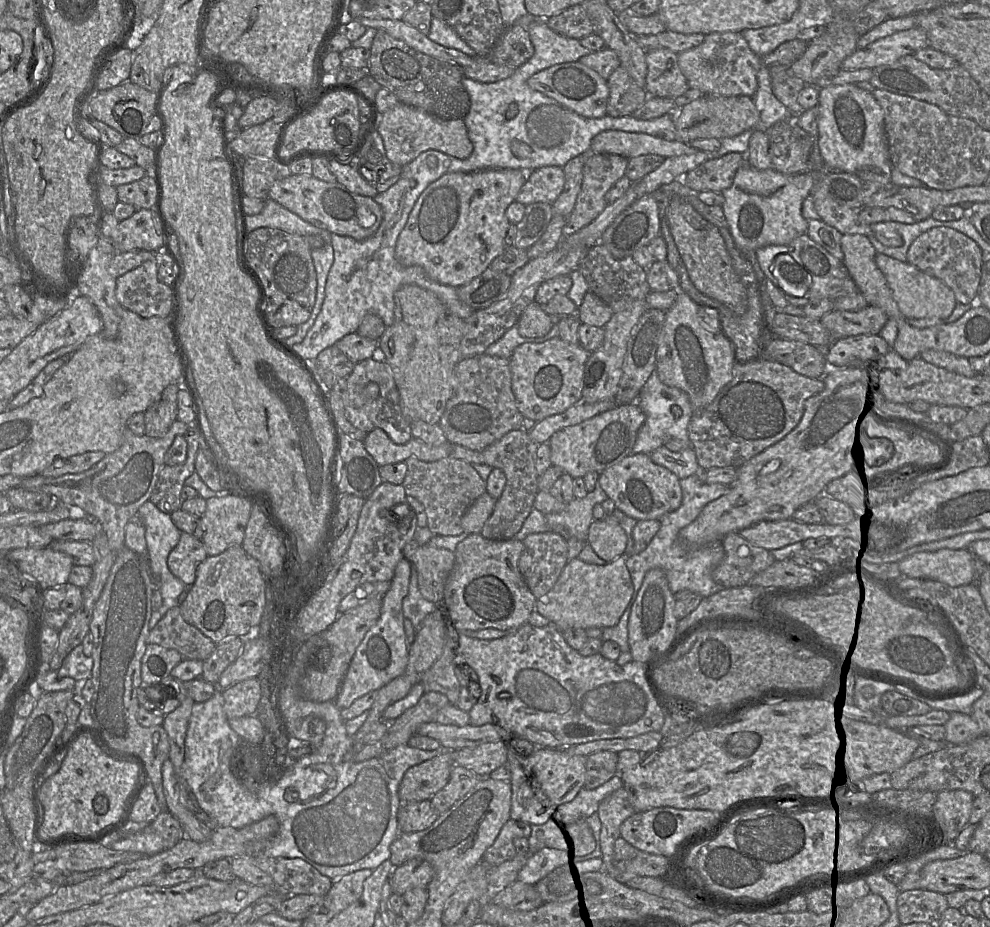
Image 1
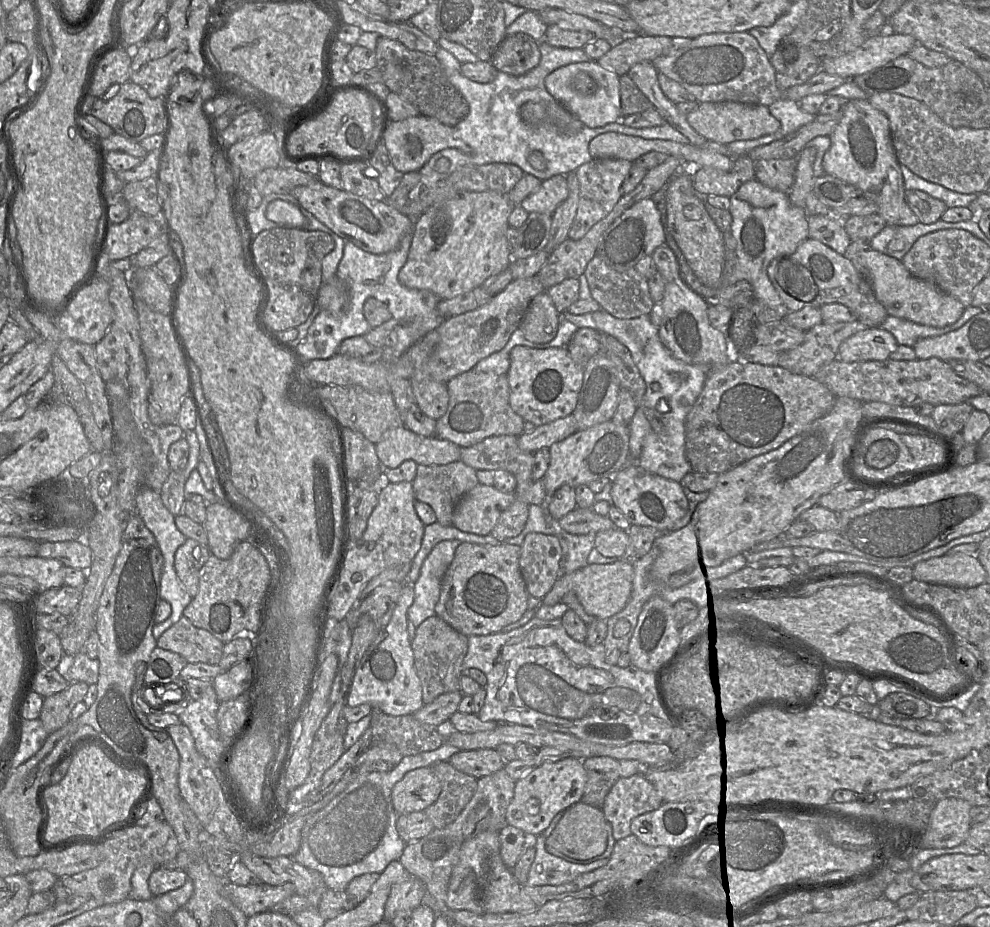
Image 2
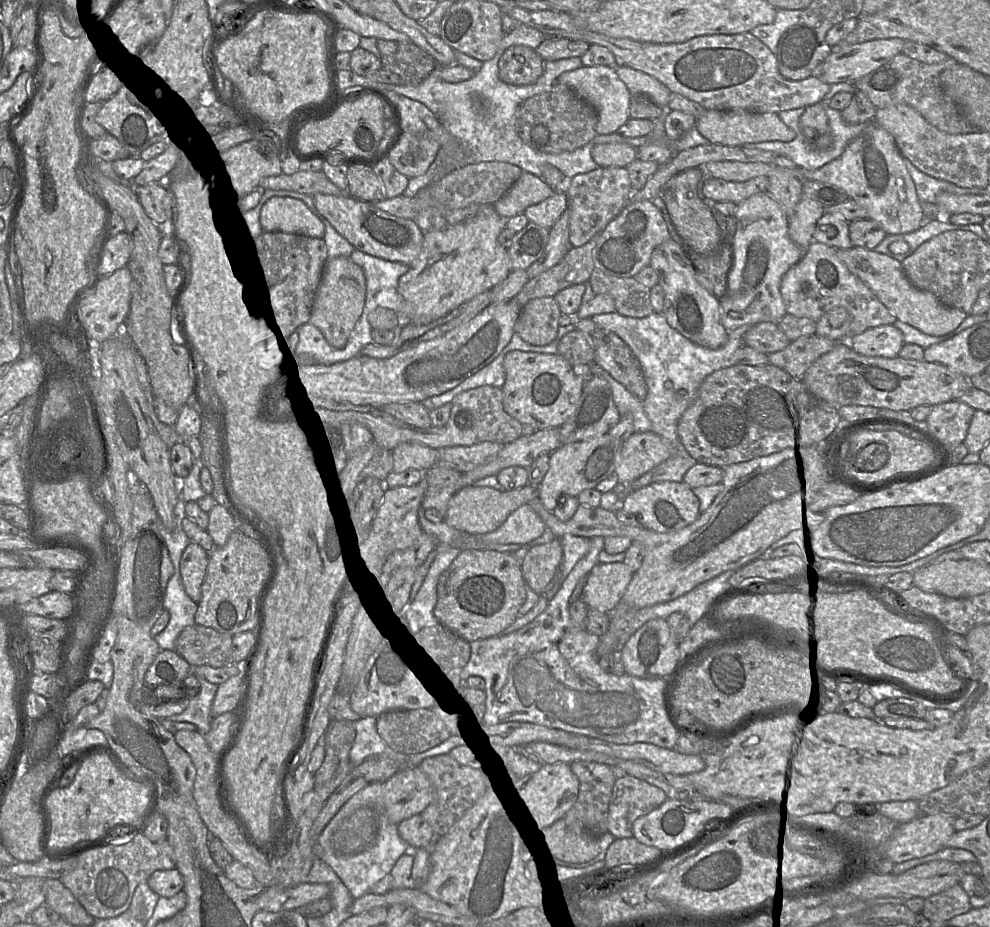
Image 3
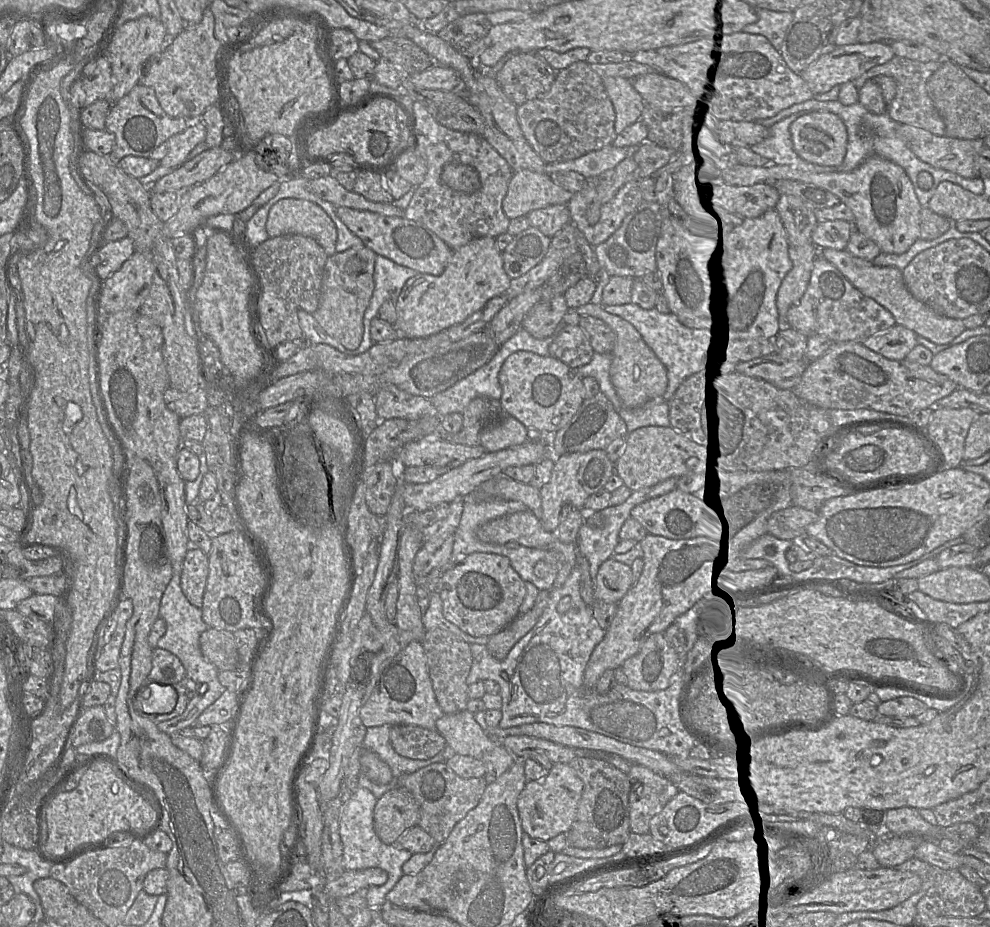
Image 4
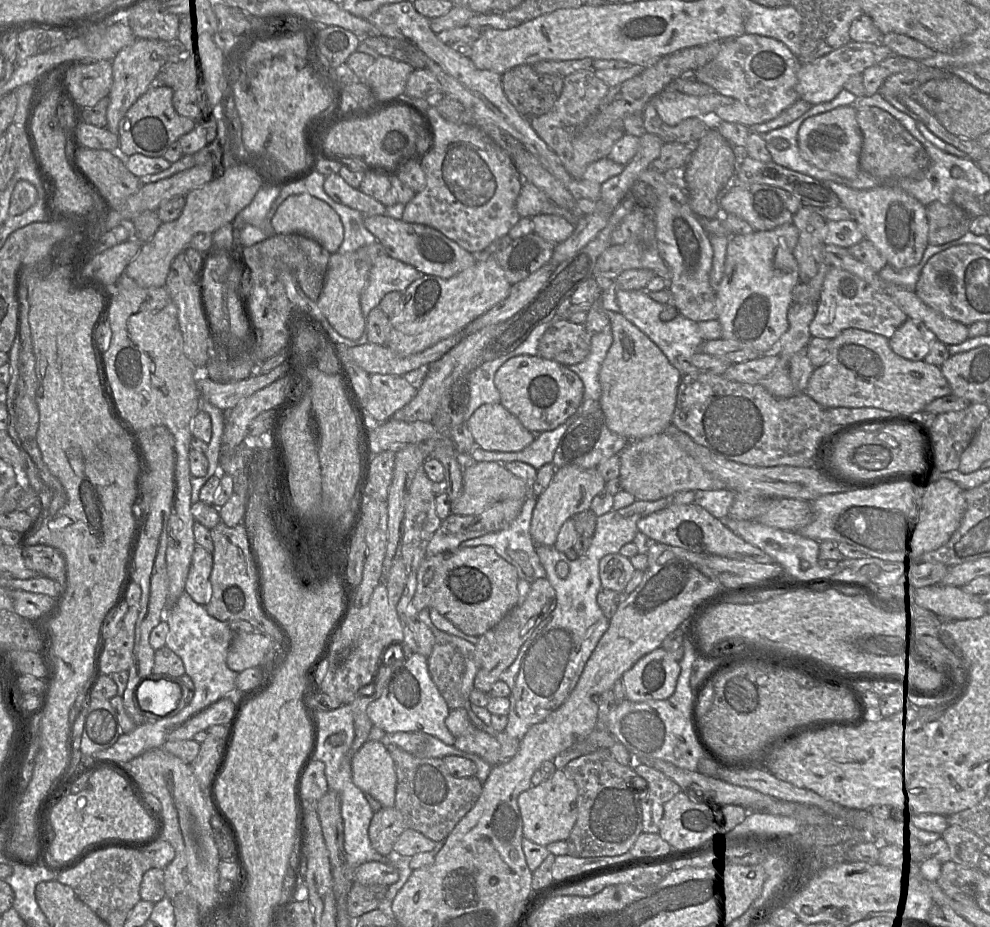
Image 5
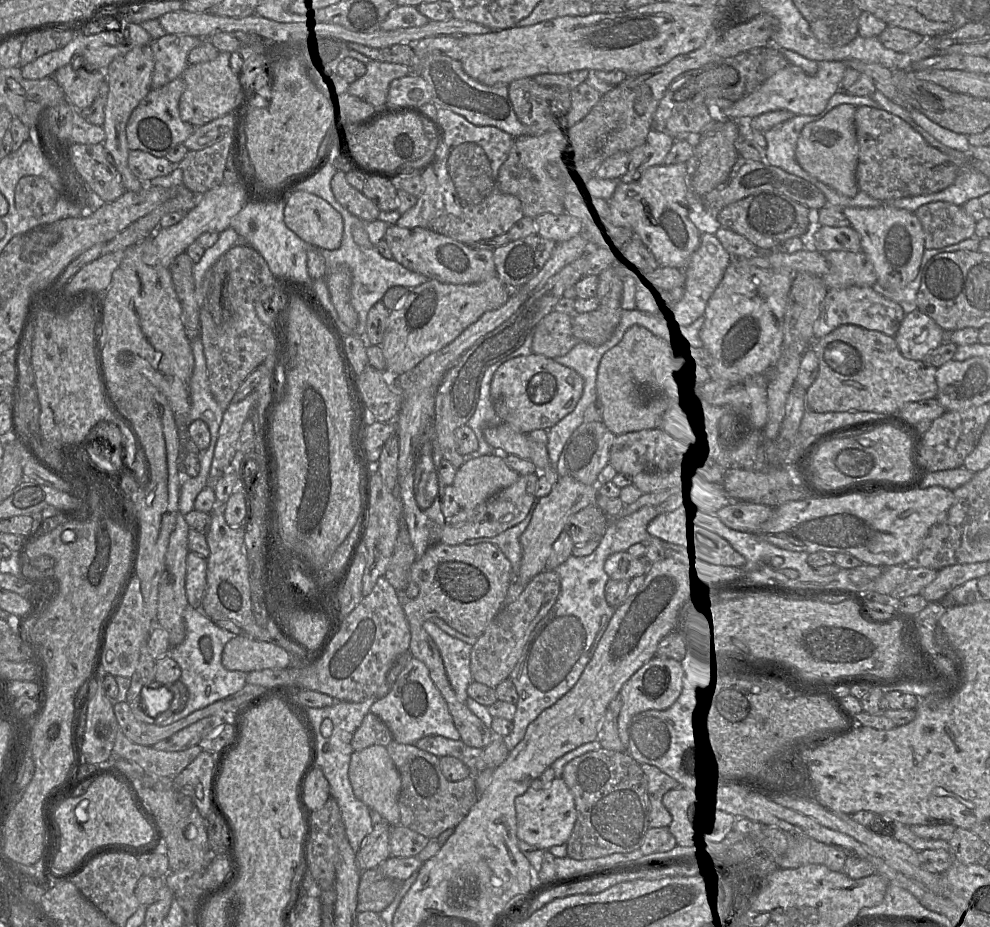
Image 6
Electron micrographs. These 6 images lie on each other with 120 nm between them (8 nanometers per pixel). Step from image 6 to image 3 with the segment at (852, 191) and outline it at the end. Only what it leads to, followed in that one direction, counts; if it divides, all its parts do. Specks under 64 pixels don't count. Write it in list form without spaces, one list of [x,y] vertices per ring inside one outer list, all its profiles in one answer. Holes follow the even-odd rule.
[[[823,101],[805,107],[799,118],[803,135],[811,141],[815,148],[828,150],[834,144],[834,138],[828,124]]]

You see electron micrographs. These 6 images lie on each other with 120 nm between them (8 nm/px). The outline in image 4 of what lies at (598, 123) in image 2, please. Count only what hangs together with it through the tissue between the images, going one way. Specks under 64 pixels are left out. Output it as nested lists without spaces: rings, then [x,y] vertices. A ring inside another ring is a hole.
[[[604,76],[602,81],[616,113],[615,131],[619,134],[641,119],[646,104],[634,88],[632,80]]]

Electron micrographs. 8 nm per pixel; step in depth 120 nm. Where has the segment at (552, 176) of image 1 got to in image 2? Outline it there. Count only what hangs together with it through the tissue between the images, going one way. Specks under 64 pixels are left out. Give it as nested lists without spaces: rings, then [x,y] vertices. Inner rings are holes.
[[[555,175],[542,181],[539,189],[526,197],[520,207],[525,211],[552,215],[568,197],[565,175]]]

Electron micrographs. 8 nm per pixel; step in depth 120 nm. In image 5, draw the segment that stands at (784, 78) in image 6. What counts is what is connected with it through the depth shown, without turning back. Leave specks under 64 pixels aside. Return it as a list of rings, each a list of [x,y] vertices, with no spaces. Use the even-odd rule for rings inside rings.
[[[851,40],[812,62],[799,64],[796,85],[799,99],[808,102],[810,105],[829,102],[839,94],[850,77],[862,74],[866,68],[883,61],[890,54],[892,54],[890,49],[881,42],[864,43]],[[668,86],[651,98],[662,119],[668,125],[675,125],[689,117],[700,117],[713,113],[718,107],[731,105],[734,99],[713,93],[706,96],[684,94]]]

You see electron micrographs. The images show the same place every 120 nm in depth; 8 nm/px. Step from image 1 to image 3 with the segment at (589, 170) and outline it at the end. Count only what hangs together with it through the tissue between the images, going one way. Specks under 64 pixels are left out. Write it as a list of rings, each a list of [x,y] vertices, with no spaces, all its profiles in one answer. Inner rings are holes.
[[[599,166],[567,180],[570,240],[573,247],[584,245],[603,232],[628,205],[633,192],[627,167],[623,166]]]

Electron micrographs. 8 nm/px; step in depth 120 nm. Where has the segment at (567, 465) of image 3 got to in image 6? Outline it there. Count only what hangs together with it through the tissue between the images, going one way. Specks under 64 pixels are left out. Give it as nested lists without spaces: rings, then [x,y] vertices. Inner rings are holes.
[[[568,476],[559,477],[551,492],[539,499],[530,523],[520,536],[522,558],[519,573],[514,577],[514,581],[525,586],[535,575],[545,570],[553,543],[566,529],[570,516],[595,503],[596,496],[597,486],[585,485]]]

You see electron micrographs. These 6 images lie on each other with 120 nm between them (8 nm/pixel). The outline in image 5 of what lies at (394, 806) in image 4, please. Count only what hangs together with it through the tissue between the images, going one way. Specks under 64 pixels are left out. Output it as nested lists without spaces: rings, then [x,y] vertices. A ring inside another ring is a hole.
[[[382,807],[375,812],[369,826],[369,839],[372,847],[381,855],[387,856],[404,830],[407,829],[402,814],[396,807]]]

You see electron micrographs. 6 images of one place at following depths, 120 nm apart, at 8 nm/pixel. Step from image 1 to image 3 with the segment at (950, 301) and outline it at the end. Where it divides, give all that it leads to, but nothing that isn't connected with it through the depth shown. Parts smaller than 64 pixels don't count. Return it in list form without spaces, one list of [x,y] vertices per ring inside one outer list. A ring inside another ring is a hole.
[[[856,246],[849,249],[837,249],[836,253],[850,272],[871,289],[897,320],[909,324],[927,335],[948,334],[958,328],[967,317],[966,312],[948,307],[932,293],[914,287],[906,277],[902,263],[890,256]]]

